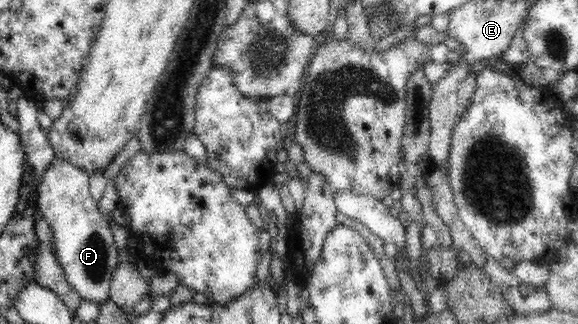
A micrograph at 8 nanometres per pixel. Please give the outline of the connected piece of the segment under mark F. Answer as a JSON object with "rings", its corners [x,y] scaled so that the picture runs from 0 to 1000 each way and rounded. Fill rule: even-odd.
{"rings":[[[92,481],[71,568],[64,574],[64,636],[90,710],[92,781],[112,861],[144,929],[175,941],[190,923],[190,873],[208,815],[196,710],[171,654],[156,596],[156,537]]]}

